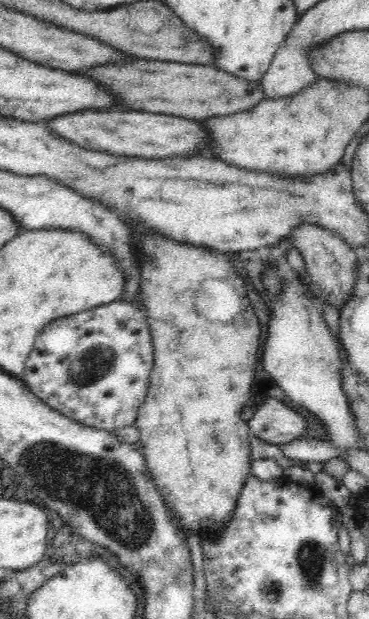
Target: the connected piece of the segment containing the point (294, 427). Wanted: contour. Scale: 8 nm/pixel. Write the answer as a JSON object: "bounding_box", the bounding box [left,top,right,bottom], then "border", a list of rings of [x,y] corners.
{"bounding_box":[247,398,308,445],"border":[[[276,398],[260,404],[247,424],[255,438],[278,445],[300,438],[308,430],[306,418]]]}

